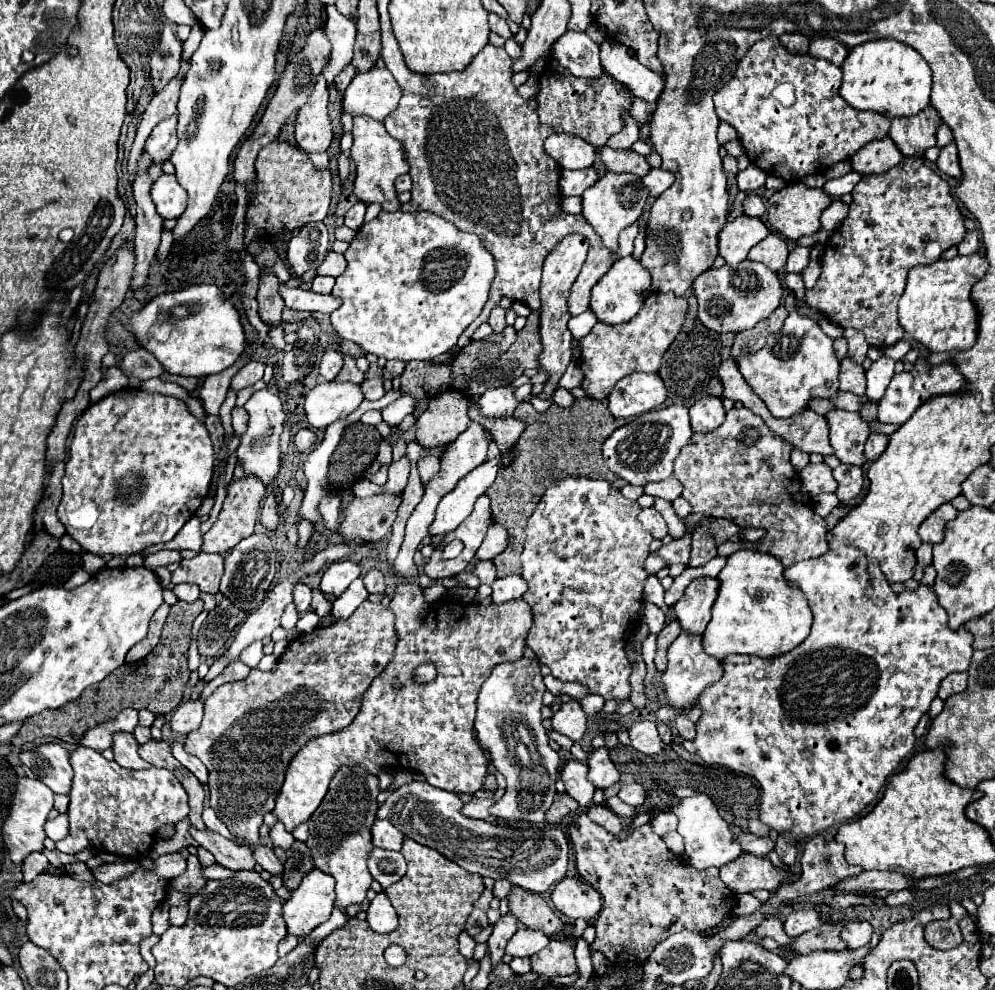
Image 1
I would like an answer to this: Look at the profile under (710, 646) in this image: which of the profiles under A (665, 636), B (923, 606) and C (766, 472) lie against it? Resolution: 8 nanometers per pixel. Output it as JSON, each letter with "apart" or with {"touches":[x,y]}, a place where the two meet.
{"A":"apart","B":{"touches":[797,644]},"C":{"touches":[772,556]}}

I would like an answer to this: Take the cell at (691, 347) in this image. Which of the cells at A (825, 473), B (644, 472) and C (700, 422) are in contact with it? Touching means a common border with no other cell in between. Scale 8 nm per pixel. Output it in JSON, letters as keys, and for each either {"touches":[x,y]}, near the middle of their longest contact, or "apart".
{"A":"apart","B":{"touches":[678,404]},"C":{"touches":[705,396]}}

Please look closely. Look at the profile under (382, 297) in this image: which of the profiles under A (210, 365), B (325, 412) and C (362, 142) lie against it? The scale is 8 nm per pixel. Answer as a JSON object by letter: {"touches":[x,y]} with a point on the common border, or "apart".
{"A":"apart","B":"apart","C":{"touches":[390,211]}}

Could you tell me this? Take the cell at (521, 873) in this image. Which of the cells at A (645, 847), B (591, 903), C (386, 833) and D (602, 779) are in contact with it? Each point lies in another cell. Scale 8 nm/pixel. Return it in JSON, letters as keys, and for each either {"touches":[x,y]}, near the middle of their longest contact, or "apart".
{"A":{"touches":[569,838]},"B":{"touches":[558,883]},"C":{"touches":[392,824]},"D":"apart"}

